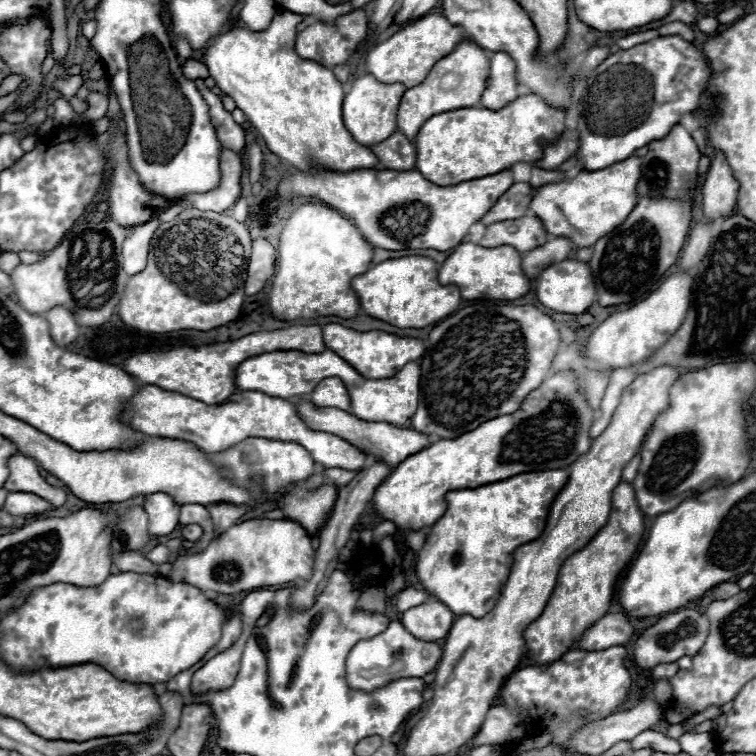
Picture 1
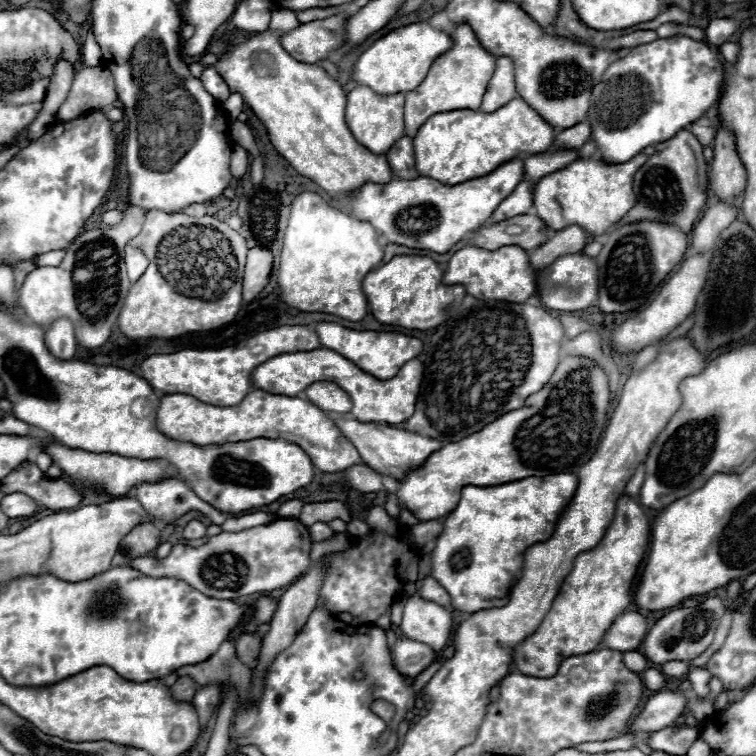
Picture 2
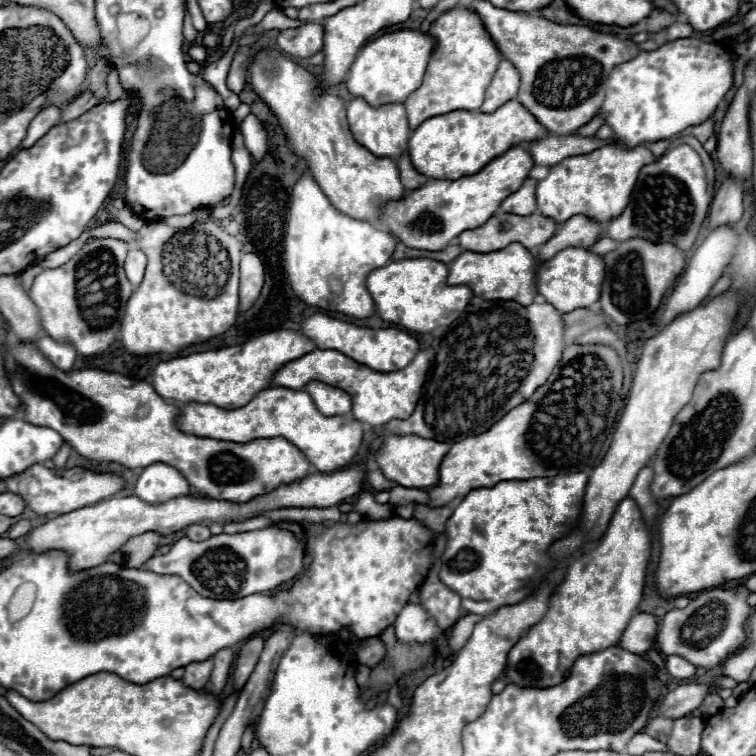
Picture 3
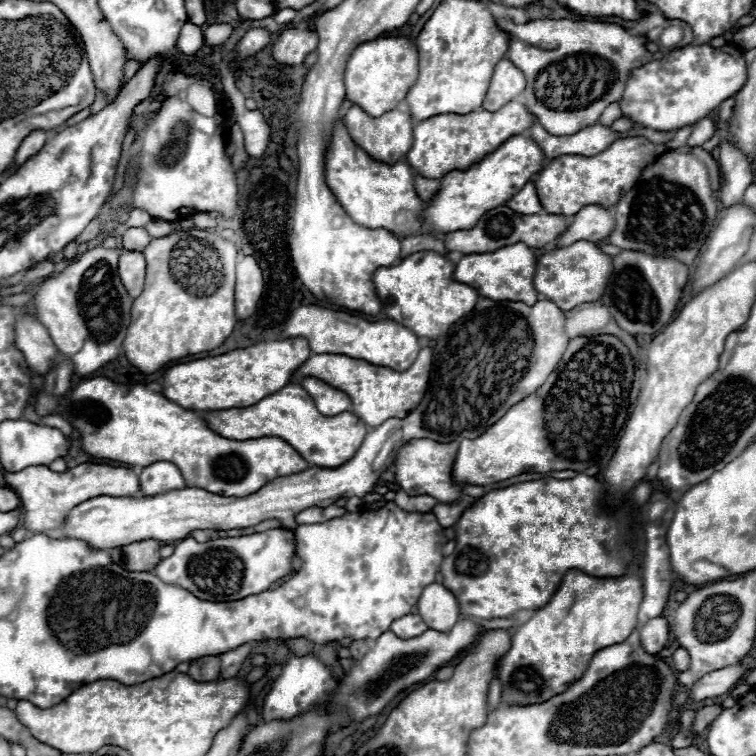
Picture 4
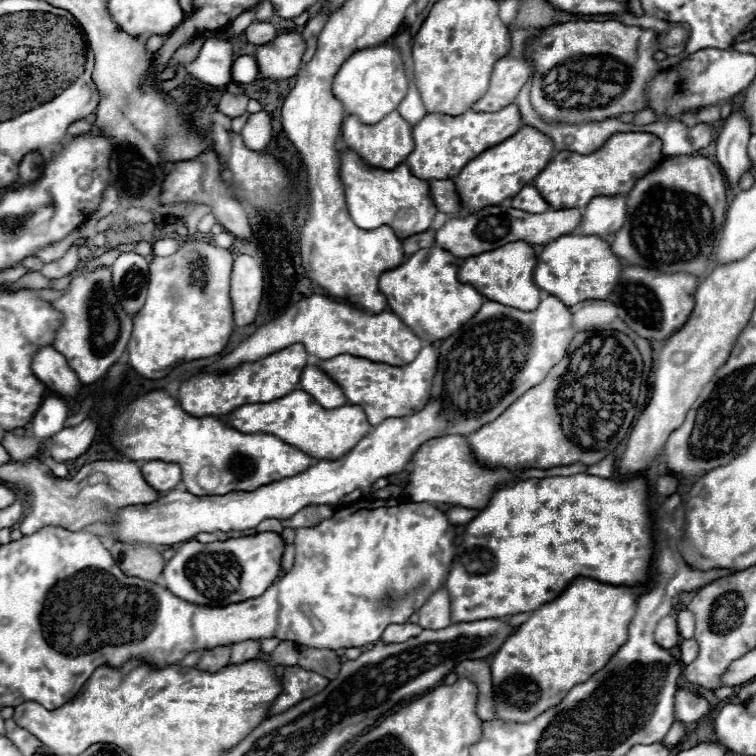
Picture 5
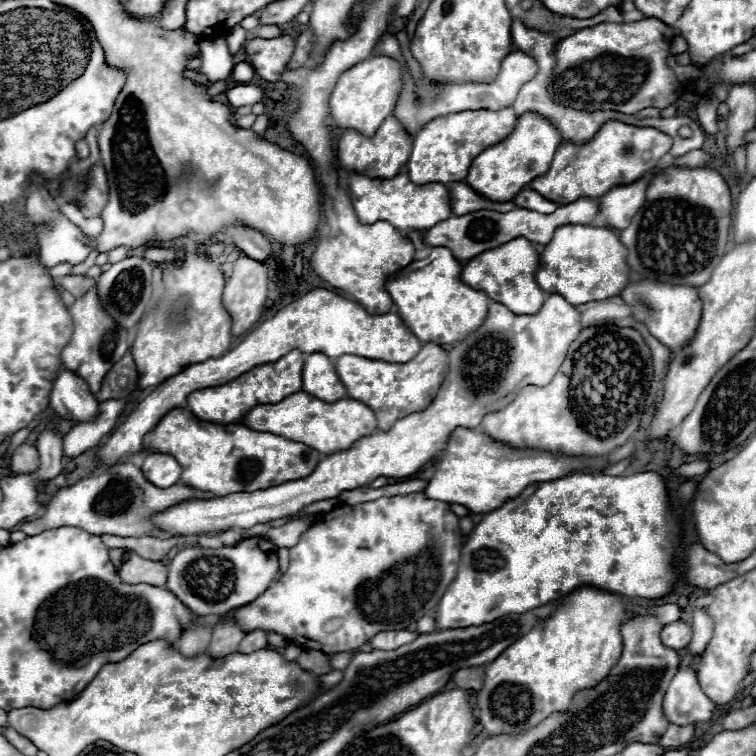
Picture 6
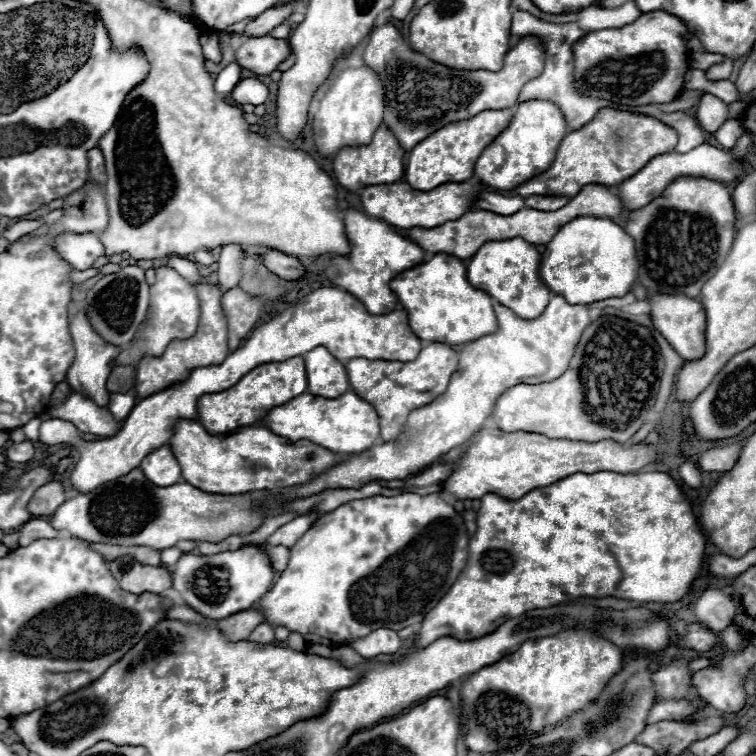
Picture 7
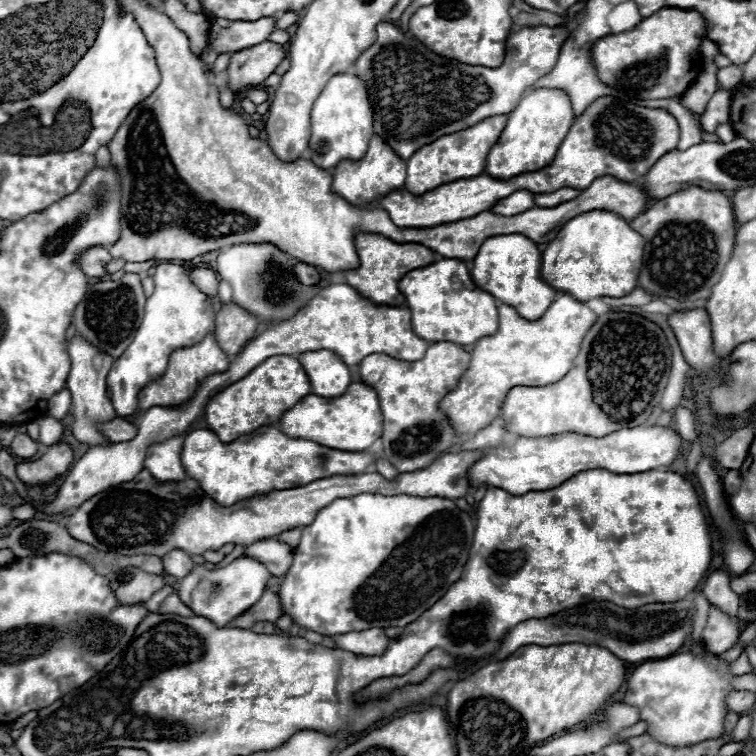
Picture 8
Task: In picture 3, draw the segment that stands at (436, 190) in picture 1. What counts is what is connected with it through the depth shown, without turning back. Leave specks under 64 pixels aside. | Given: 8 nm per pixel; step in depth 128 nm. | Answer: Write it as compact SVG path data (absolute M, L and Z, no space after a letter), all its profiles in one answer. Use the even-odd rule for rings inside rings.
M520 144L508 148L502 156L490 160L478 174L462 176L458 180L428 180L426 186L410 190L404 200L390 202L380 216L380 222L388 226L400 242L420 250L444 250L460 232L482 226L496 210L498 204L510 192L522 186L534 168L532 154Z

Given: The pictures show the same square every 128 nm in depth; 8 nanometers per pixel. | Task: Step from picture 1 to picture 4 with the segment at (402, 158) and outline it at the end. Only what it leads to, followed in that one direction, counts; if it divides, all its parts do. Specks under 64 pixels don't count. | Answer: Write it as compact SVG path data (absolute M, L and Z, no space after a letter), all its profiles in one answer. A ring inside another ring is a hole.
M422 176L414 178L414 186L416 186L418 196L424 202L430 202L434 198L434 194L438 194L438 190L440 190L440 182L438 180L428 180L428 178L422 178Z

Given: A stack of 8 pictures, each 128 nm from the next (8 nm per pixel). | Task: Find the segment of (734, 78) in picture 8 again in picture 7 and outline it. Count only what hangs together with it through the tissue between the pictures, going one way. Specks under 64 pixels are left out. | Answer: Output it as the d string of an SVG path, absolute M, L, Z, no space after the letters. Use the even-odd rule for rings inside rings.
M724 58L722 64L716 64L716 66L712 66L710 70L706 70L706 78L708 78L708 80L714 80L714 82L716 82L716 80L728 80L732 69L732 60L730 60L730 58Z

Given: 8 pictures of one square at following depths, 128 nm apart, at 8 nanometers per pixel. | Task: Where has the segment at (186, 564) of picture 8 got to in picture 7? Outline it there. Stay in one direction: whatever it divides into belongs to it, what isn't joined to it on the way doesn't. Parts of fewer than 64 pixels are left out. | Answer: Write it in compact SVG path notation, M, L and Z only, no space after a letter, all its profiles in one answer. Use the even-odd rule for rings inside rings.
M176 546L166 548L166 550L162 550L162 564L164 564L166 568L172 568L172 566L180 560L180 556L182 556L182 552L180 552Z

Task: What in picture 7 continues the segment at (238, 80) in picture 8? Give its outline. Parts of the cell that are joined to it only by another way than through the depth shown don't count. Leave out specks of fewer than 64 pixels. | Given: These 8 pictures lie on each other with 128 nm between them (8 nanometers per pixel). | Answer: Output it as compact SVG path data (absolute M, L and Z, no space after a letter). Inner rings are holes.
M272 36L246 38L236 50L238 66L258 76L272 74L278 68L278 64L284 62L288 56L290 56L288 40L278 40Z

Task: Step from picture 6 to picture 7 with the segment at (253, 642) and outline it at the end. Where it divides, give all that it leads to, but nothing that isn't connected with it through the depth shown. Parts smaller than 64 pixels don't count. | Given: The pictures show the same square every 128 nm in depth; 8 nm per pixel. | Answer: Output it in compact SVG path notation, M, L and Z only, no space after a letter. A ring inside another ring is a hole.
M260 624L258 628L254 628L254 632L248 636L252 642L260 642L260 644L270 644L274 640L274 628L270 624Z

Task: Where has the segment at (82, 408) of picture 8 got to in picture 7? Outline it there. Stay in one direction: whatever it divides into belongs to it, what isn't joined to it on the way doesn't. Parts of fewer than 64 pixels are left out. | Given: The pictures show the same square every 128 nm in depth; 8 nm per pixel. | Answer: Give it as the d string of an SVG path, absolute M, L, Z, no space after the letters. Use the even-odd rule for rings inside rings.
M80 312L78 316L74 316L70 320L70 336L72 336L72 342L74 342L74 362L72 366L68 368L68 374L66 374L66 382L70 384L72 390L80 390L82 394L86 394L90 400L94 400L100 408L106 408L108 406L108 390L106 390L106 380L114 368L114 362L118 358L118 354L122 352L122 348L116 348L116 346L110 346L106 344L90 326L88 318L84 312Z

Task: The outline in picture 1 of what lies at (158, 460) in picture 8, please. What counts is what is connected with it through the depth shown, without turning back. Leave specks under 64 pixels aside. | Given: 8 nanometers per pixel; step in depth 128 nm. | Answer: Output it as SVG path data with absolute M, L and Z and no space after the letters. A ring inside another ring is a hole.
M164 492L148 494L144 498L142 508L148 514L148 532L152 536L166 536L178 526L182 506L176 504L170 494Z

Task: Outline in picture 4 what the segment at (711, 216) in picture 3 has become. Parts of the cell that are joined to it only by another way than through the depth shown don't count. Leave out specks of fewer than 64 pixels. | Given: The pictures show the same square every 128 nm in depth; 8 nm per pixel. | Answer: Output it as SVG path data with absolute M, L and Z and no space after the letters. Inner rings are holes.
M722 140L718 144L718 166L722 176L722 186L718 190L718 198L724 208L740 204L744 190L752 184L752 168L744 152L740 152L732 142Z

